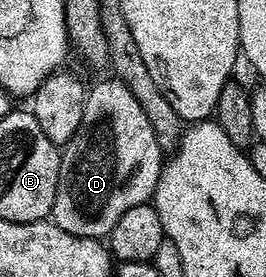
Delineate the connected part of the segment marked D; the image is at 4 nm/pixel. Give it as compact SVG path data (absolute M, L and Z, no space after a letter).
M107 77L103 83L87 90L80 129L76 129L76 133L61 148L60 154L62 164L52 222L68 233L89 239L101 240L109 236L116 221L120 221L120 217L124 217L128 209L147 202L153 196L158 178L162 176L164 152L156 141L152 121L148 121L144 109L140 109L140 101L132 97L132 89L128 89L128 85L113 77Z

